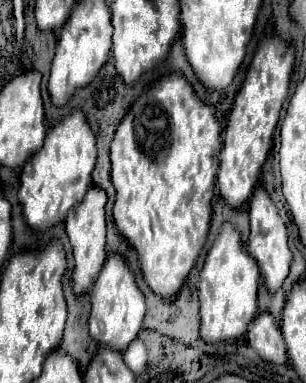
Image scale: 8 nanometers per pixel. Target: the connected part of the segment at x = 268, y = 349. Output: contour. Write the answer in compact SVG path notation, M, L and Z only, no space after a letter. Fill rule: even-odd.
M261 312L251 322L249 332L247 332L247 342L265 362L273 362L273 364L287 362L287 352L285 352L281 330L269 312Z

